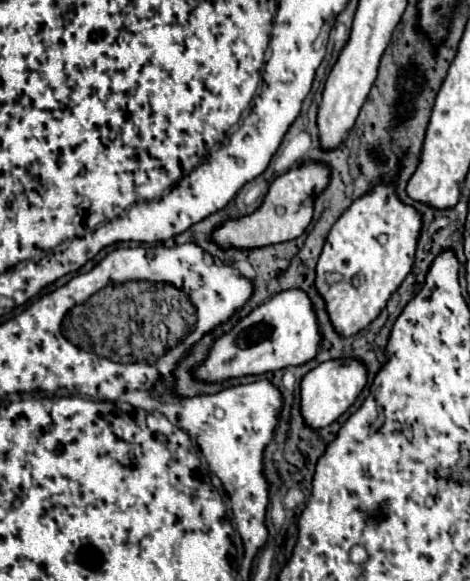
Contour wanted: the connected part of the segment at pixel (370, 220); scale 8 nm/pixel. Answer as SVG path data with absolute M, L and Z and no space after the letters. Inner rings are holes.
M394 185L374 187L374 193L356 199L334 223L316 265L314 285L326 301L326 311L336 333L342 333L342 337L356 335L386 307L388 297L412 269L420 227L418 211L396 197ZM328 271L342 273L344 281L328 287L324 281Z

